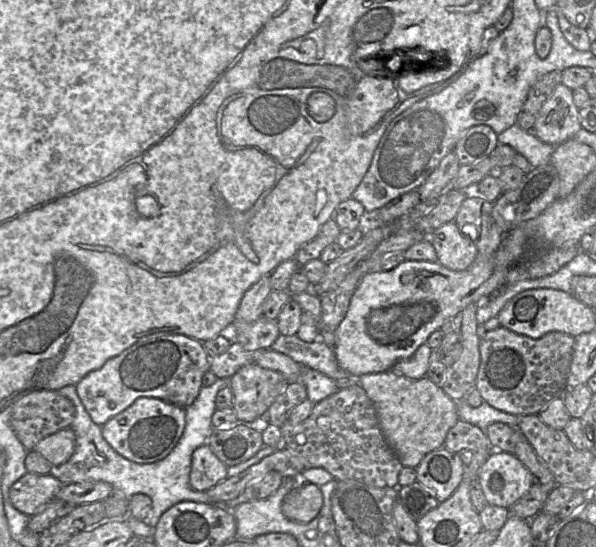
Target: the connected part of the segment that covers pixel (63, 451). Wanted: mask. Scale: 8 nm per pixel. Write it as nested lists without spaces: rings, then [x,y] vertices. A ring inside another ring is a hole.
[[[71,427],[64,428],[40,440],[35,451],[47,459],[54,468],[67,462],[75,450],[76,436]]]

